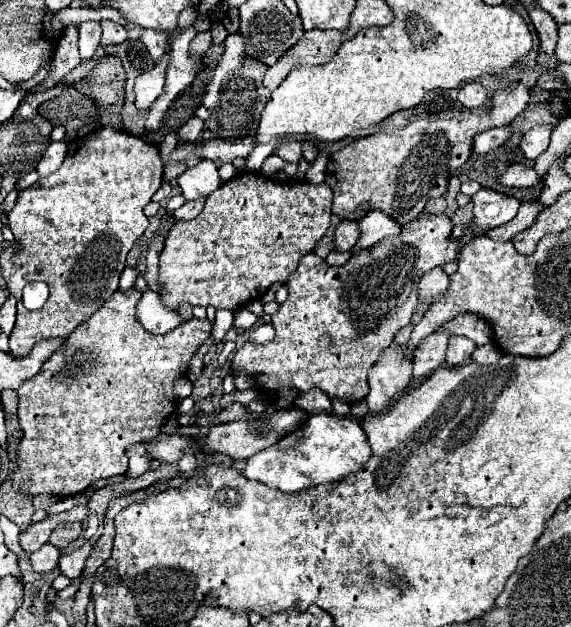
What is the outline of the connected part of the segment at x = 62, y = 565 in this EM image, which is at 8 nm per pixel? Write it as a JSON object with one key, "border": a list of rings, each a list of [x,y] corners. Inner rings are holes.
{"border":[[[85,543],[81,545],[79,549],[71,551],[71,553],[61,553],[61,559],[59,559],[59,569],[65,577],[69,577],[71,581],[77,581],[81,577],[81,571],[83,571],[83,565],[87,561],[87,557],[93,553],[95,545],[91,543]]]}

